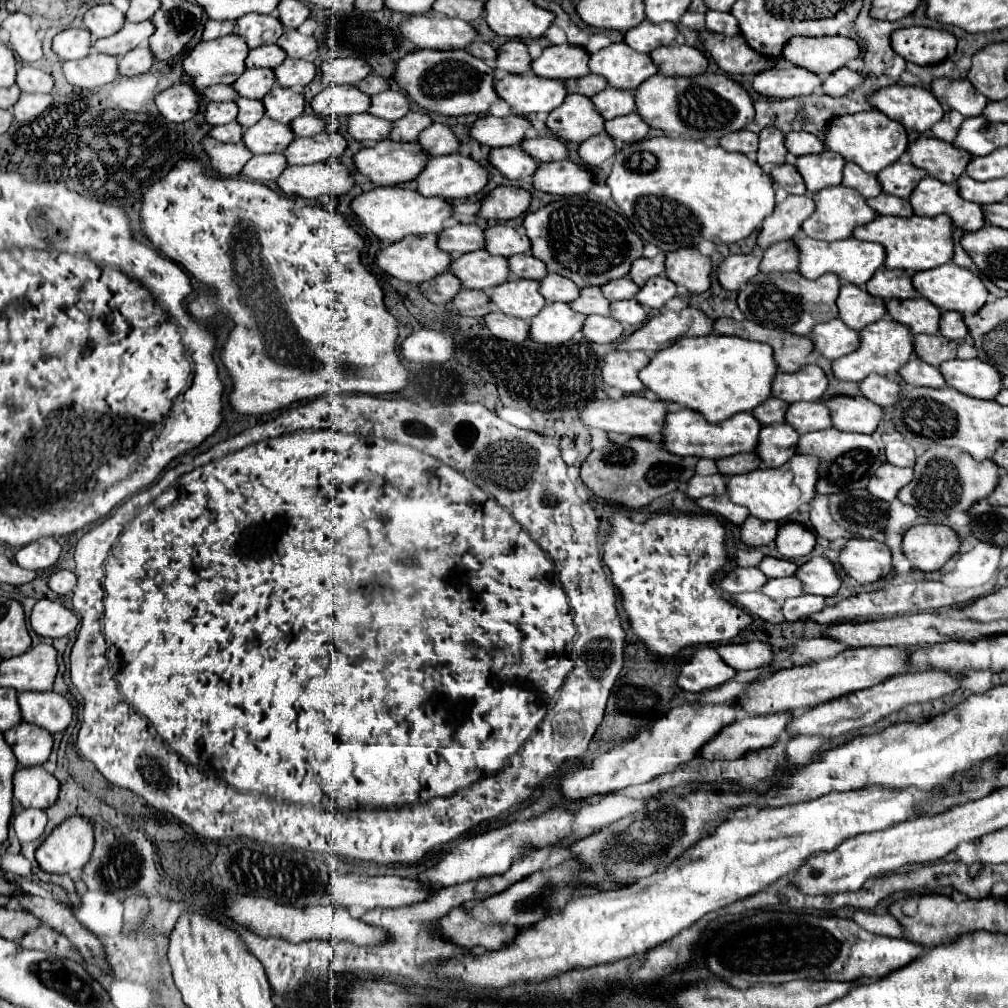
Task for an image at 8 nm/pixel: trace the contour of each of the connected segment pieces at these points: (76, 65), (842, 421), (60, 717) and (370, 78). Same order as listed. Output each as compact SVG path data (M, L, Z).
M91 51L77 61L63 61L65 79L79 89L95 89L117 79L117 57Z
M837 395L823 403L831 413L833 427L843 429L843 431L871 435L877 429L883 415L883 409L865 397Z
M25 691L17 695L21 719L25 723L47 729L49 733L65 731L73 719L71 703L53 691Z
M375 73L367 75L367 79L363 79L363 81L357 83L357 89L359 89L361 93L365 93L365 95L375 95L375 93L379 93L379 91L385 91L387 87L389 87L387 81L385 81L383 77L377 77Z

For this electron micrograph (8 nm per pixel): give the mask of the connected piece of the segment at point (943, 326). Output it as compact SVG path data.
M941 311L939 333L949 341L963 341L967 337L967 327L963 323L963 315L951 313L951 311Z

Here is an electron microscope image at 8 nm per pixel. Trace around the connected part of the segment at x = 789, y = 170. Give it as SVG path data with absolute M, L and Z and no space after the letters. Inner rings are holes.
M791 163L773 167L771 179L773 179L773 183L775 183L777 187L783 187L789 195L803 195L803 193L807 191L801 175L797 173L797 169L795 169Z

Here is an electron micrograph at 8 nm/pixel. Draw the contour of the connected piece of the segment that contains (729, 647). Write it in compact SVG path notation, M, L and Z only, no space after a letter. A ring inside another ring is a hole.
M759 641L739 643L739 645L733 645L733 643L717 645L717 653L727 665L731 665L737 671L765 667L773 659L771 647L767 643L759 643Z

